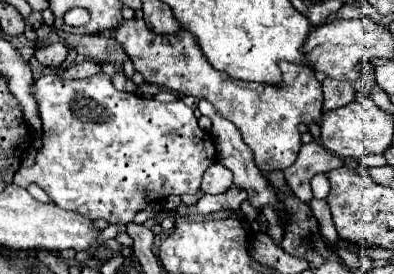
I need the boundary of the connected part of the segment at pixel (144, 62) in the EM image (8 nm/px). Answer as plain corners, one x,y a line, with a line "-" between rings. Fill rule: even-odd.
142,18
122,20
112,36
124,46
124,52
134,62
134,68
142,72
144,80
150,84
166,86
180,96
194,96
198,100
208,100
222,118
228,118
240,132
244,142
256,156
256,164
262,172
284,170
292,166
298,158
302,146
298,126
306,122
318,122
322,116
322,86
314,72
306,66
292,62
280,62
282,82
280,84
258,84
230,78
214,70
204,58
196,38
188,30
178,34
154,34
148,30

